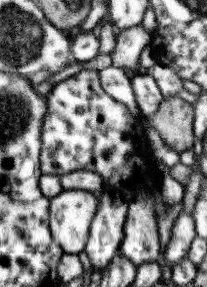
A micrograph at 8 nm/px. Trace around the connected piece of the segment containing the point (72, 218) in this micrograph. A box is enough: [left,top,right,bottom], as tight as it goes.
[51,189,96,255]

